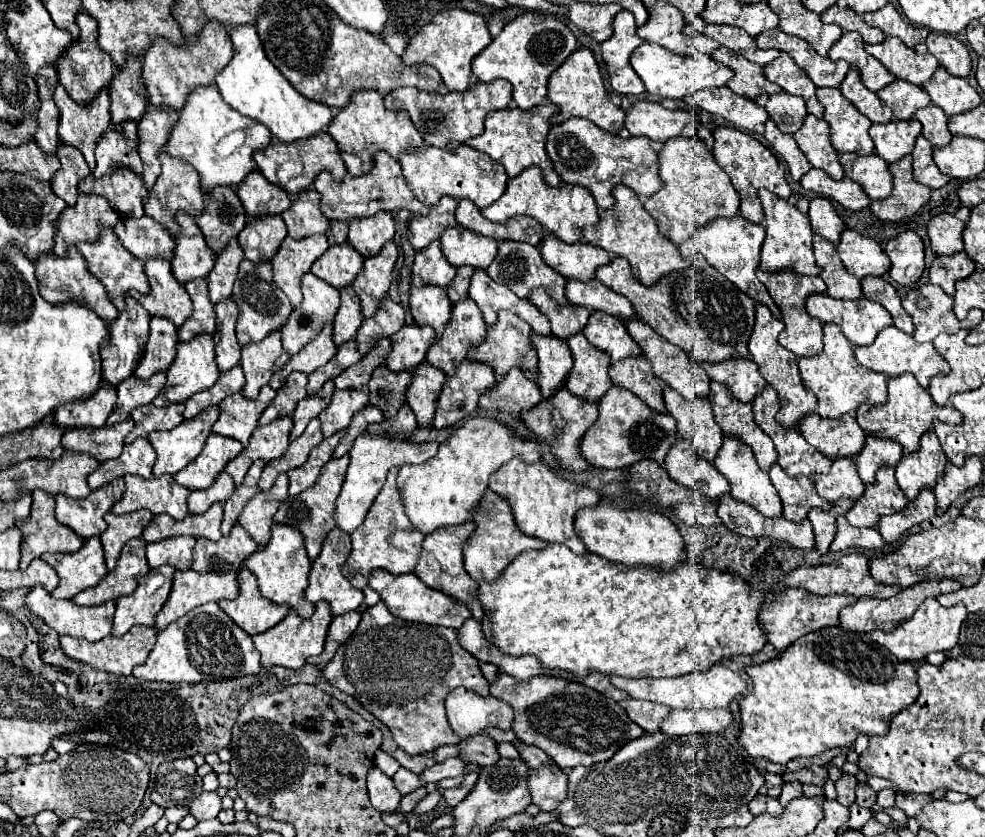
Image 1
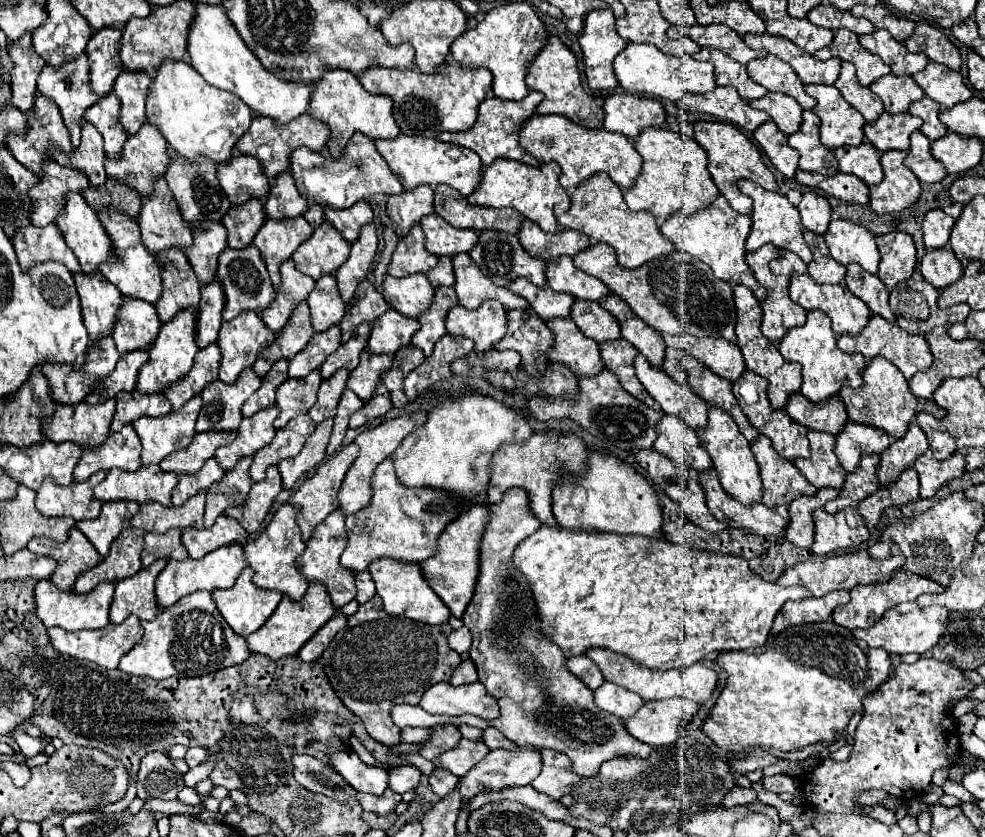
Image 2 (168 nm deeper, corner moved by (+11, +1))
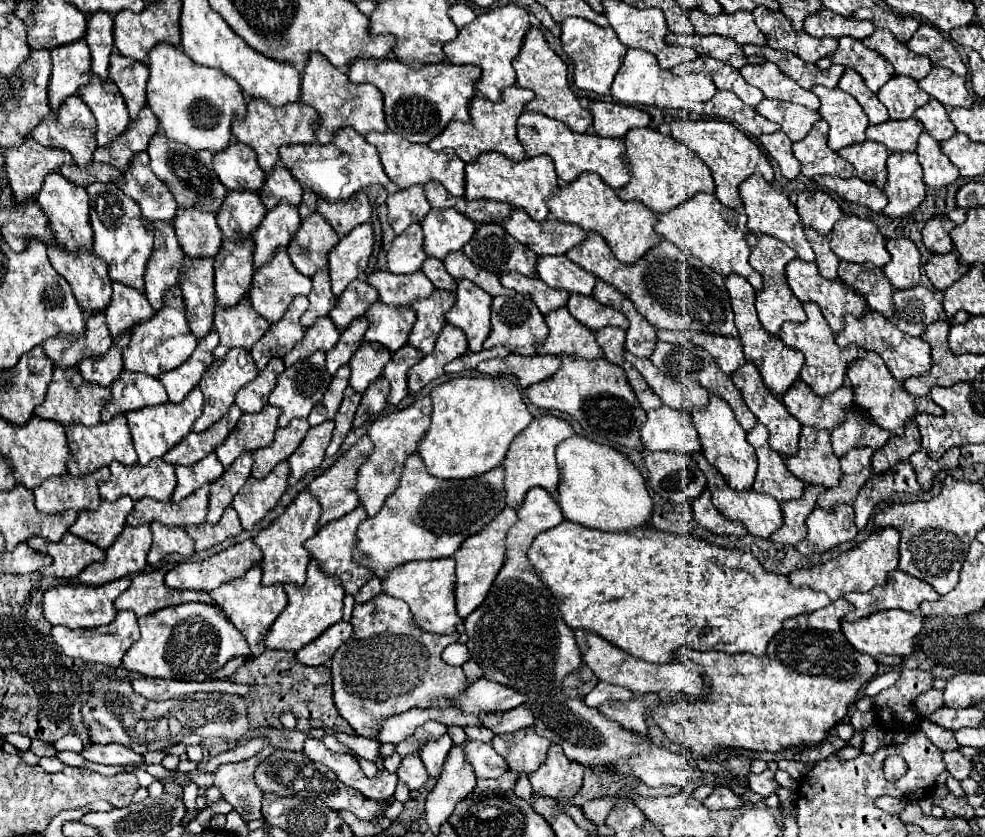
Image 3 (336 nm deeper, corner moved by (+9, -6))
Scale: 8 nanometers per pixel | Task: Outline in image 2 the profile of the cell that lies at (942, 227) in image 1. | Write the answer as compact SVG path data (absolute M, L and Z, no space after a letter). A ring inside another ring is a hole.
M932 209L926 213L924 223L922 223L922 233L924 233L924 245L928 249L940 249L948 243L950 231L952 231L954 219L946 215L942 209Z

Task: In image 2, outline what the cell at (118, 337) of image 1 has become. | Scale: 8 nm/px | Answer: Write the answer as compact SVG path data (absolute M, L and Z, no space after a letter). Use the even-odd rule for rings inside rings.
M82 273L82 277L74 279L80 295L84 327L88 329L92 343L98 343L114 333L116 313L122 307L122 293L100 273L98 277L86 277Z

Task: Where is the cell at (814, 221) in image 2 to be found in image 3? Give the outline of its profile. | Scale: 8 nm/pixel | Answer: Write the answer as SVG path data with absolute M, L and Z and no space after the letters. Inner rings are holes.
M824 190L802 192L798 196L796 208L798 208L798 214L800 214L804 226L810 226L820 234L828 234L832 230L832 226L842 218L840 206Z

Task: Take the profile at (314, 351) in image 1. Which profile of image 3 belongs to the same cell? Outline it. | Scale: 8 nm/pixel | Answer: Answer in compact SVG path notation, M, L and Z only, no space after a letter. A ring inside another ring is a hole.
M294 296L284 316L278 322L270 324L268 332L252 346L250 354L258 370L264 368L272 356L284 356L284 352L288 352L288 348L294 348L296 340L304 336L304 328L300 326L298 320L306 312L306 308L308 308L306 296Z

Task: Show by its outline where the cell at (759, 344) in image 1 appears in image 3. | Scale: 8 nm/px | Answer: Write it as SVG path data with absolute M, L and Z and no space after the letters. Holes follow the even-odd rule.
M730 274L730 276L726 276L726 288L730 292L730 304L732 304L732 310L734 310L736 328L740 332L740 340L742 340L746 360L756 364L756 368L760 370L760 374L762 374L766 386L770 388L770 392L774 396L782 396L796 382L796 378L800 376L800 368L804 364L802 352L786 346L776 334L770 334L762 328L762 324L758 320L758 314L756 314L756 308L754 308L756 294L754 294L754 288L748 284L746 278L742 278L738 274Z

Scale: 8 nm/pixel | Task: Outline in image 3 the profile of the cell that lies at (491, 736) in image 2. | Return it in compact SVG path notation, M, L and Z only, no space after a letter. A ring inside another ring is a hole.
M466 726L466 728L464 728L464 732L466 732L466 736L468 736L470 740L492 742L492 738L494 738L494 732L492 732L492 730L488 730L488 728L484 728L484 726Z

